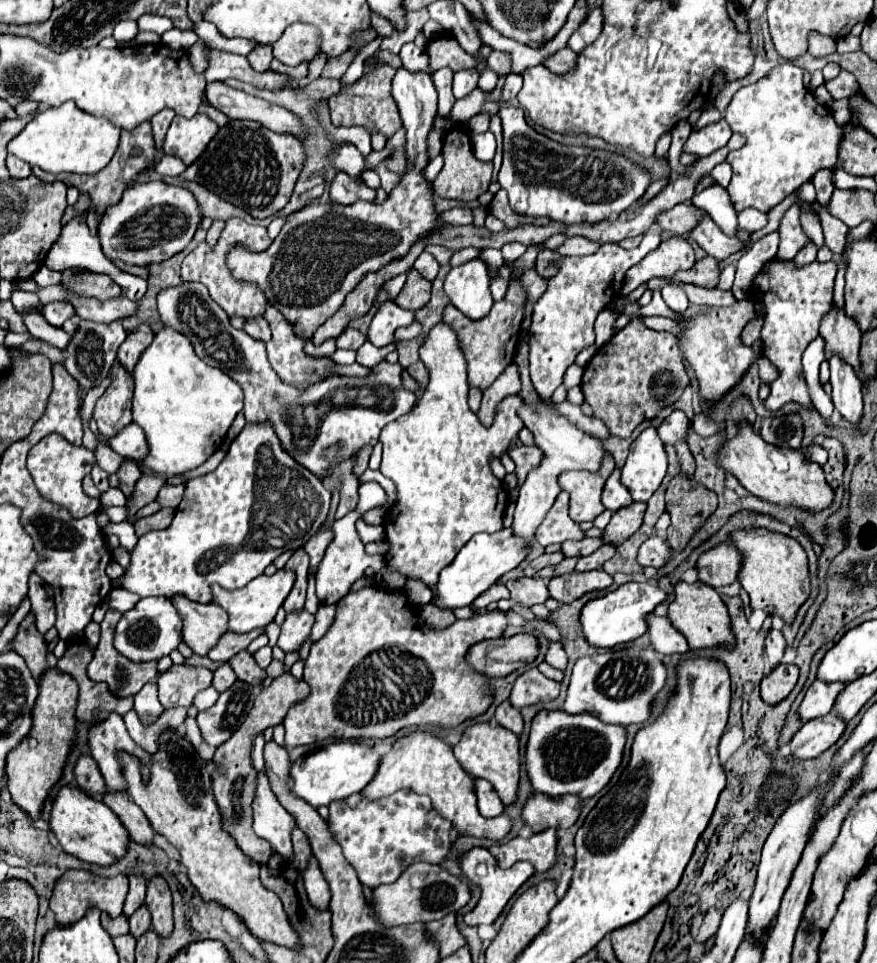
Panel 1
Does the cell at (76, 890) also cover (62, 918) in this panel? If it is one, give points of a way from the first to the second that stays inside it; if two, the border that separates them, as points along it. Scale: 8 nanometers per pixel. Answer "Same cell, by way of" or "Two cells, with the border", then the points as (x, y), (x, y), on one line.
Same cell, by way of (64, 916)

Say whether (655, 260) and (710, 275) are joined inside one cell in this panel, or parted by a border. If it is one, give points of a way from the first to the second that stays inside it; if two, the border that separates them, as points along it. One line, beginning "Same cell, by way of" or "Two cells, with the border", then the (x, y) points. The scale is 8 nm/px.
Two cells, with the border (673, 278), (674, 273), (676, 273), (676, 271), (692, 268), (697, 260)

